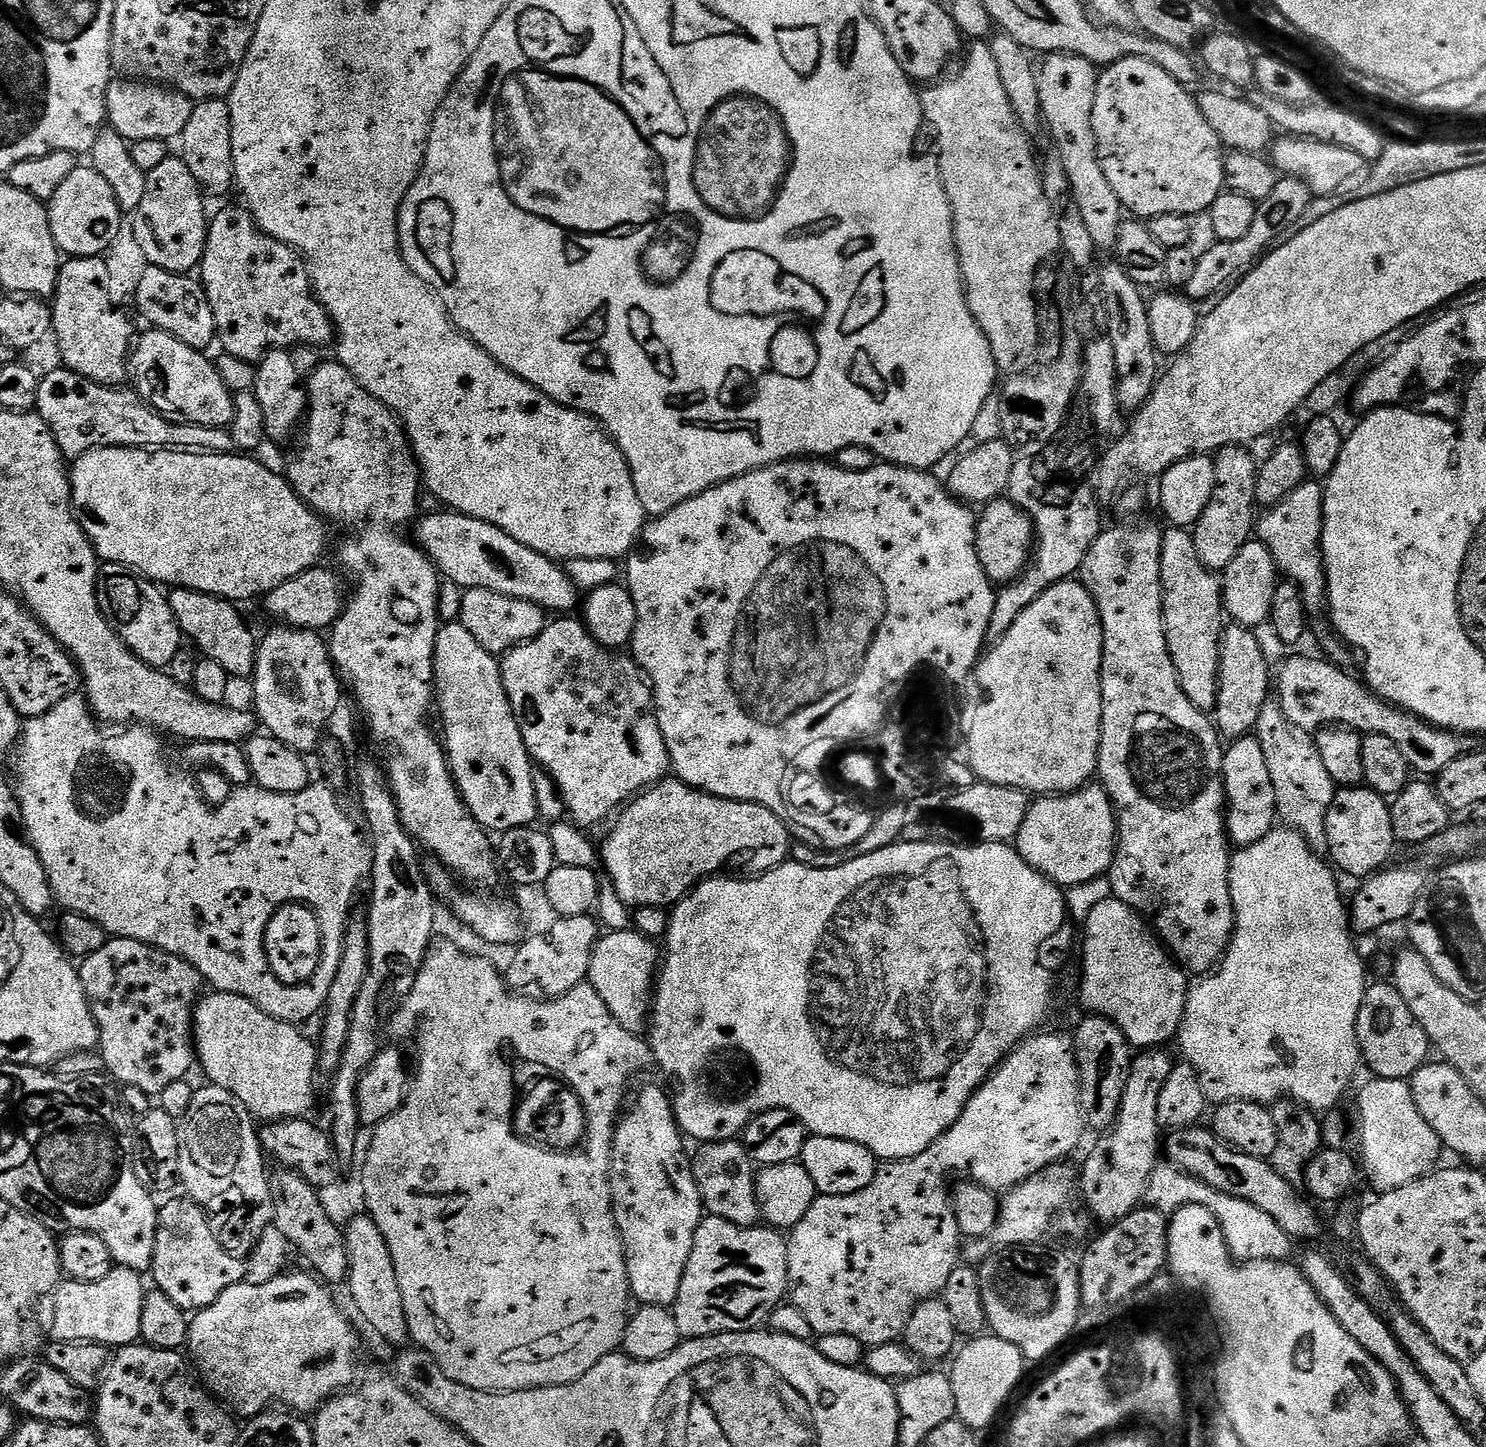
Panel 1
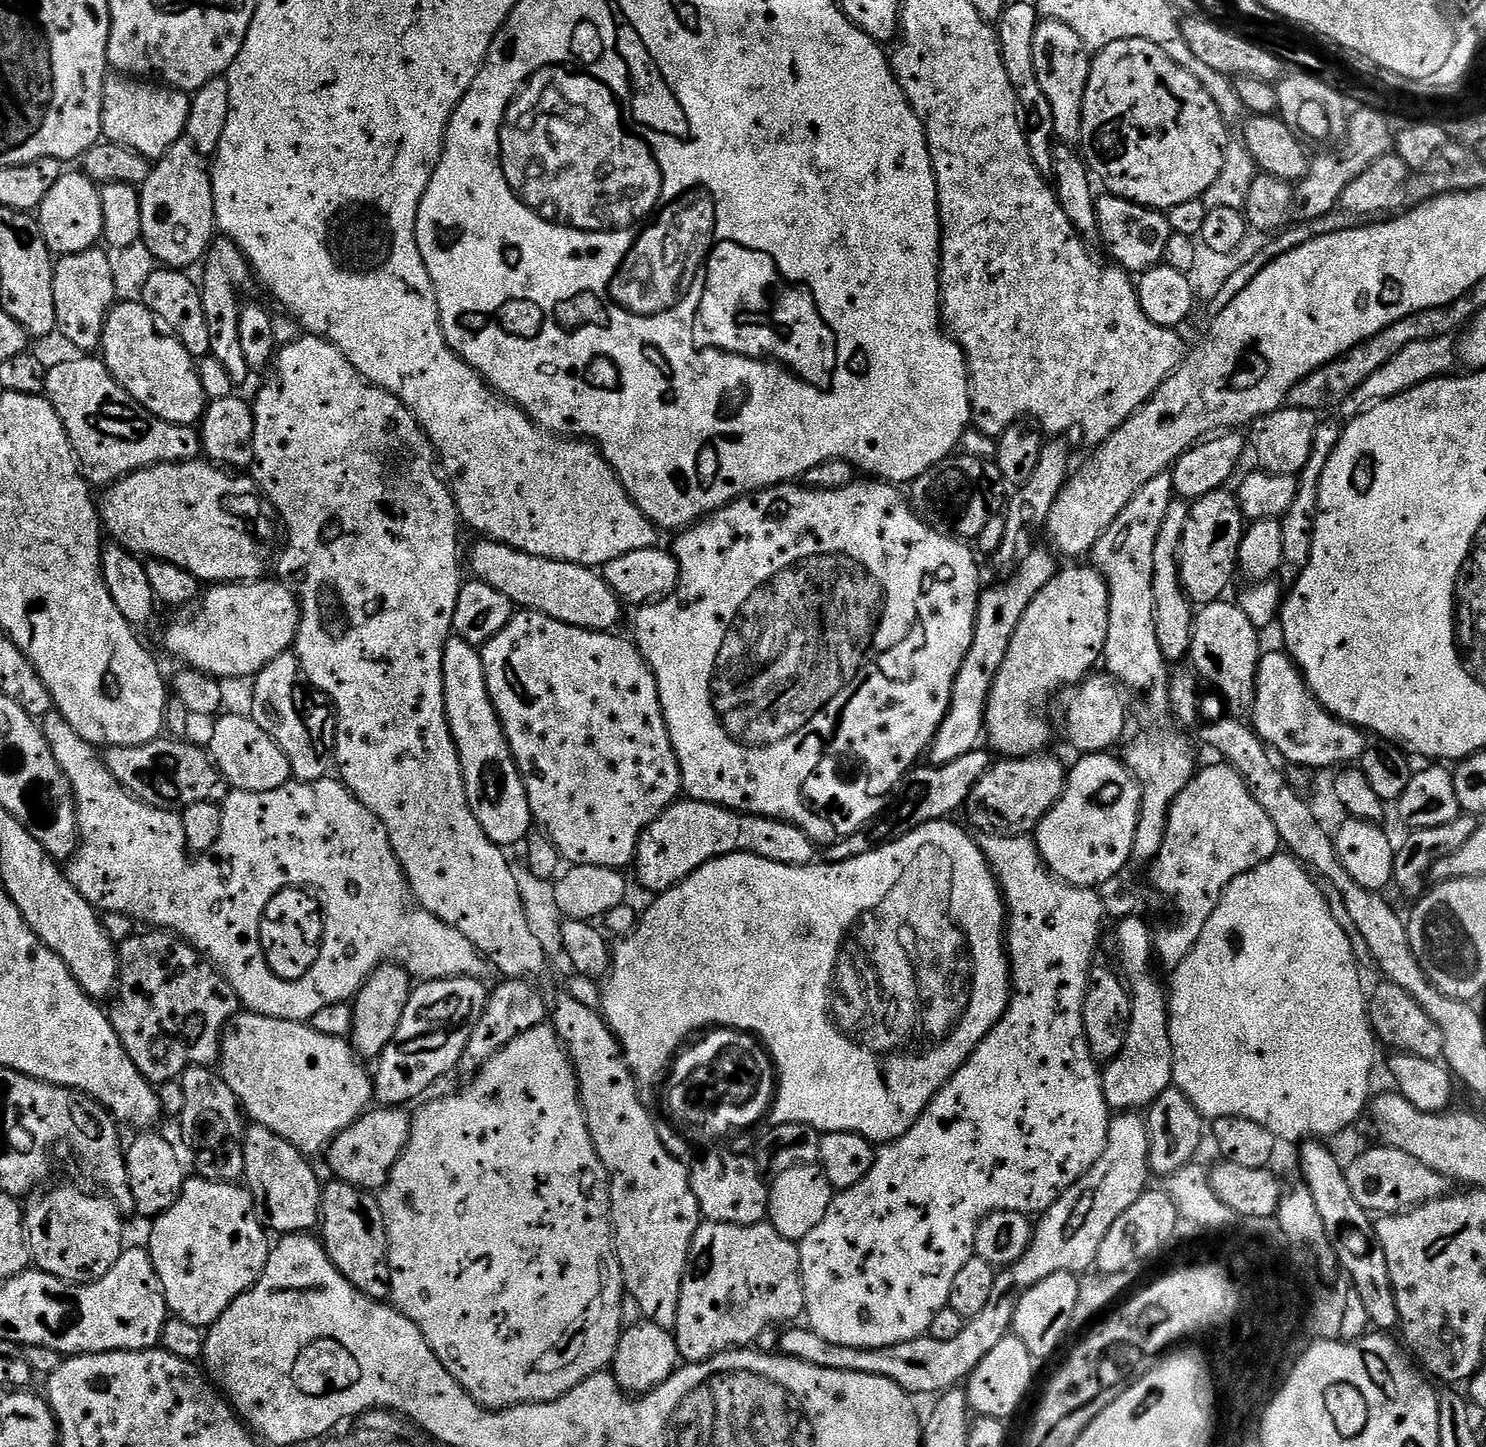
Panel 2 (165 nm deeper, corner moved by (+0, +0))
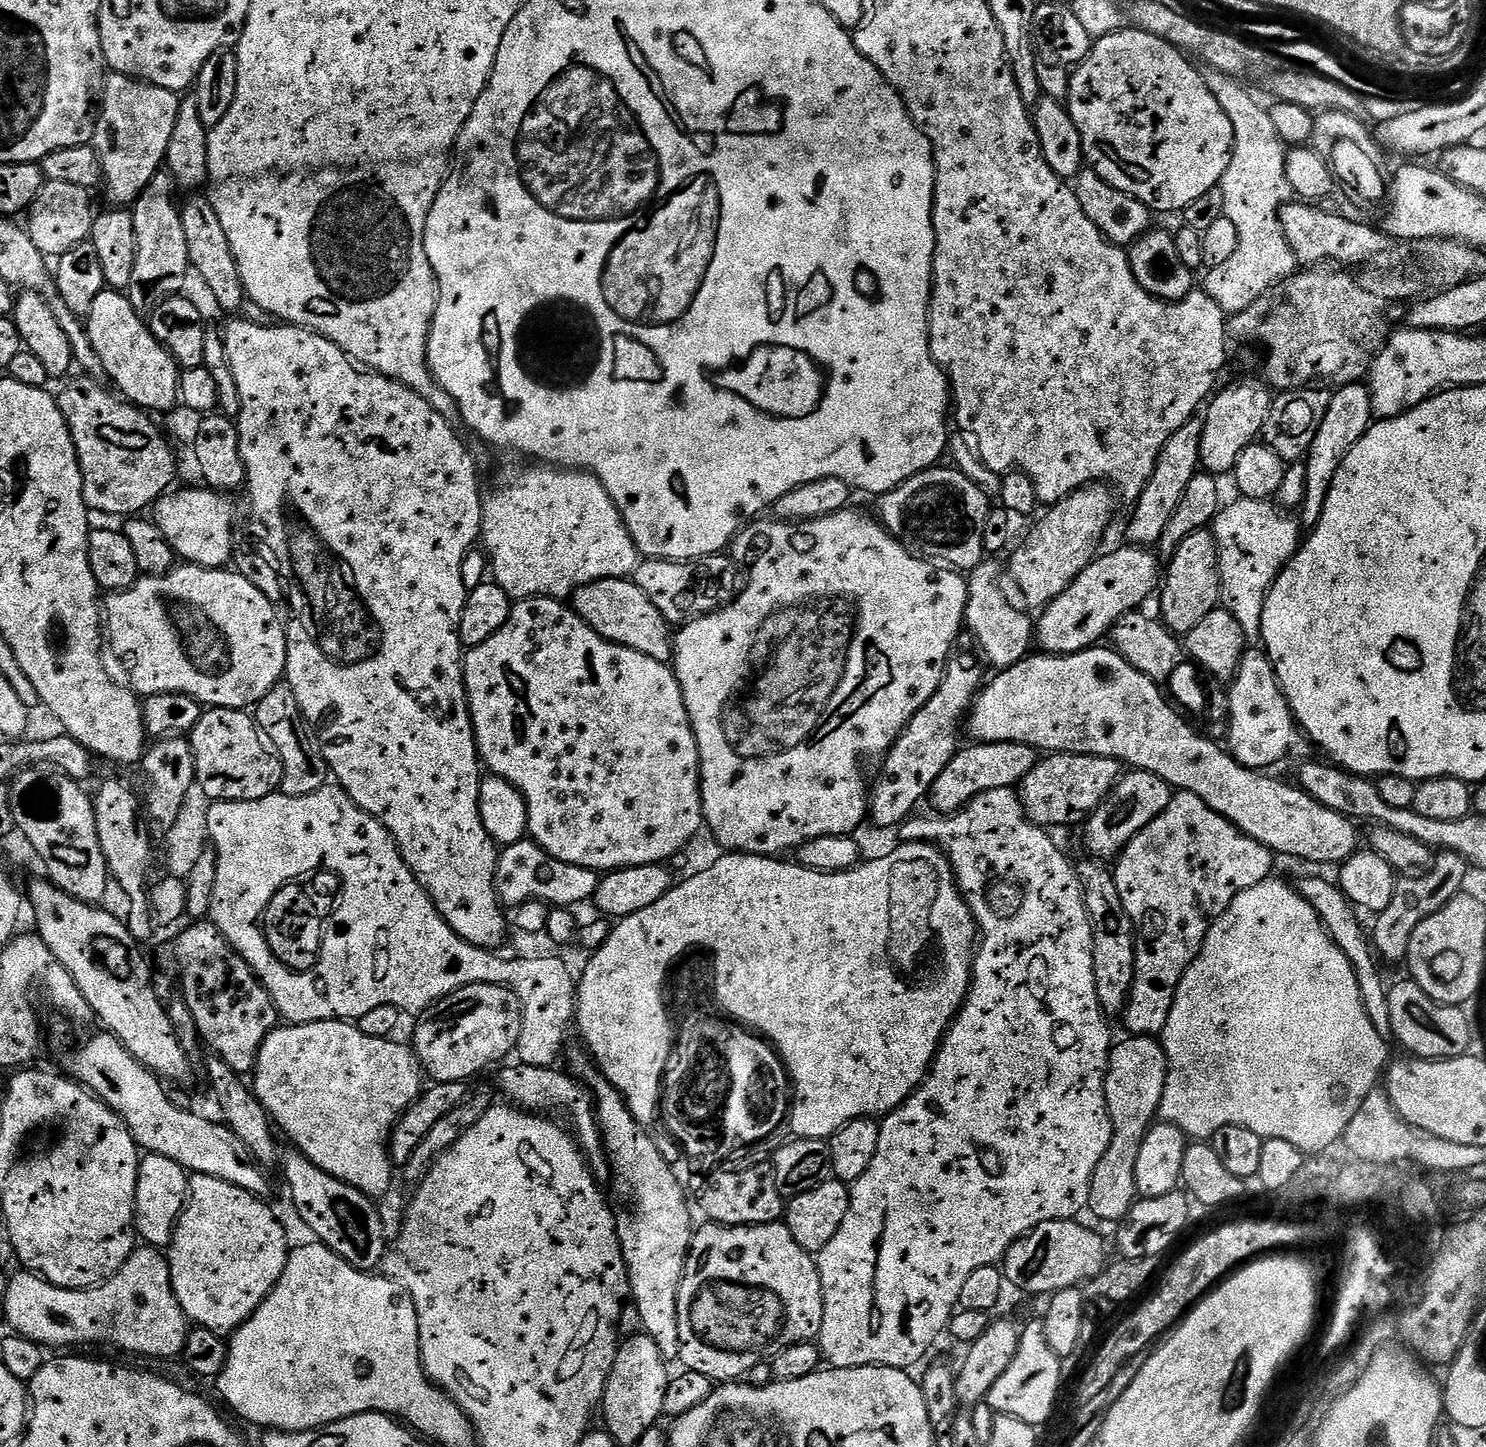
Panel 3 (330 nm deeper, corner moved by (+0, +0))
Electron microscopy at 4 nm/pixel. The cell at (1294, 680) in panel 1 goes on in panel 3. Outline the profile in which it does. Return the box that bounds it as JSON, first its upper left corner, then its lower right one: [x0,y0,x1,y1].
[1228,647,1306,770]

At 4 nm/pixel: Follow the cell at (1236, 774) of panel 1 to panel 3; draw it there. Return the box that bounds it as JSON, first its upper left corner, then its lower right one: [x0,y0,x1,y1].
[1114,791,1274,1038]

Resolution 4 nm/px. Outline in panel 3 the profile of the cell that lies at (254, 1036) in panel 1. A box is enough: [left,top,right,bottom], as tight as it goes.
[250,1020,422,1198]

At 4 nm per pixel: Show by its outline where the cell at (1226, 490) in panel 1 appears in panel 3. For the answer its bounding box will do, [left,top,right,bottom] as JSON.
[1159,530,1221,638]

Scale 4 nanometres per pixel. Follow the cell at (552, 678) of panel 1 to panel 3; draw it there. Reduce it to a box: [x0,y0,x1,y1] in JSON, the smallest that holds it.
[462,596,705,874]

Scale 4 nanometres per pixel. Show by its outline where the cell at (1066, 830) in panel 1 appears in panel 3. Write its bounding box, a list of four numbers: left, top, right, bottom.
[1085,769,1173,860]

